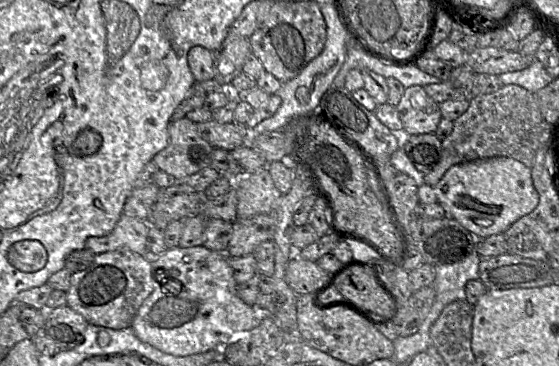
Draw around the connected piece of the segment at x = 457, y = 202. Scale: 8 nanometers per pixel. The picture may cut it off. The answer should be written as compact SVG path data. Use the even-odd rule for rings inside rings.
M496 156L477 159L453 165L433 187L445 217L450 217L478 238L485 238L494 234L504 233L519 218L532 212L538 202L539 195L531 177L531 167L511 157Z

